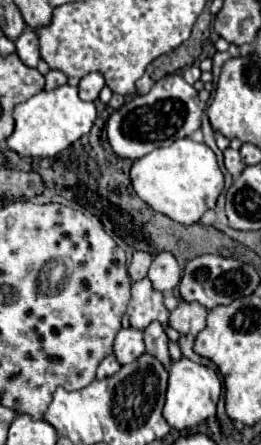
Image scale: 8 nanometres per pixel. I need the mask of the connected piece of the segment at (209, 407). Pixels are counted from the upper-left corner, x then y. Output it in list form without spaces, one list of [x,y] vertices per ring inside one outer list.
[[[180,358],[172,362],[168,374],[170,378],[168,378],[166,404],[164,404],[162,416],[172,428],[192,428],[216,414],[216,404],[222,394],[222,384],[212,368],[196,364],[188,358]]]

